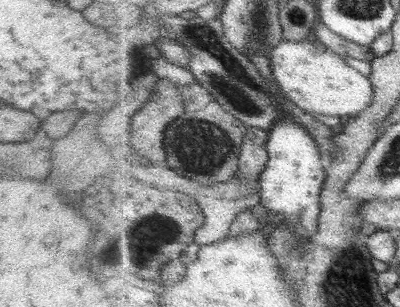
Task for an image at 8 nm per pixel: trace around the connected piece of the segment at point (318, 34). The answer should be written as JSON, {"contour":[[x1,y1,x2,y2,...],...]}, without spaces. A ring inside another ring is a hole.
{"contour":[[323,22,319,23,317,30,313,32,313,36,323,42,329,48,333,48,335,52,339,52,341,56,351,56,351,58,357,58,359,60,365,60,372,63,377,54,371,47,359,45,357,42,352,42,343,38,339,34,336,34,329,26,326,26]]}

